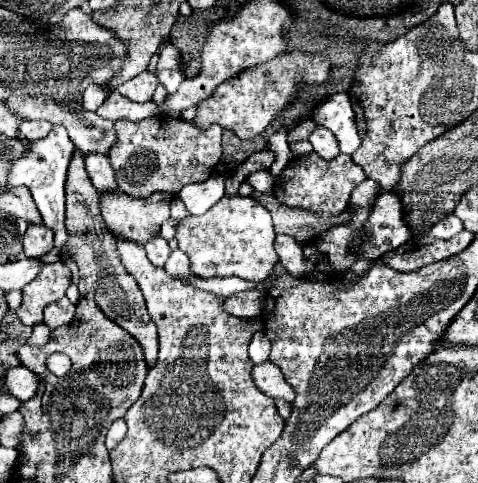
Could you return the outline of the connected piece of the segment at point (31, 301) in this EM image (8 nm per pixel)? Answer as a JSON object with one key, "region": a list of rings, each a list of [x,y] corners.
{"region":[[[62,262],[42,264],[40,274],[22,290],[24,300],[16,310],[16,316],[26,326],[42,322],[44,306],[64,298],[68,286],[70,286],[70,272],[66,264]]]}

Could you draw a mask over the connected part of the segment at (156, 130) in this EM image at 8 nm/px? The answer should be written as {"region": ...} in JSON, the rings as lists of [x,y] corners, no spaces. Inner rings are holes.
{"region":[[[150,116],[138,122],[120,118],[114,122],[114,126],[116,126],[116,144],[110,148],[108,158],[114,166],[118,188],[136,198],[148,196],[152,192],[178,194],[184,184],[206,180],[222,158],[222,128],[218,124],[210,124],[210,128],[202,130],[194,122],[186,122],[176,116]]]}

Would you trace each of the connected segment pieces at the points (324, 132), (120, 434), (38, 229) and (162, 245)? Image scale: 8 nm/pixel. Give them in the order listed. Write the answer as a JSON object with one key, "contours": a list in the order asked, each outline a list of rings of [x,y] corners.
{"contours":[[[[316,126],[314,132],[310,134],[310,144],[314,148],[314,152],[326,160],[332,160],[332,156],[338,156],[338,144],[336,138],[332,136],[332,132],[328,132],[328,128],[324,126]]],[[[120,418],[120,420],[116,420],[116,422],[110,426],[110,430],[108,430],[108,434],[106,434],[106,448],[108,448],[108,450],[116,448],[118,442],[120,442],[124,436],[126,436],[126,420]]],[[[30,224],[24,234],[24,254],[28,258],[42,258],[52,250],[52,230],[44,224]]],[[[154,236],[152,240],[148,240],[144,244],[144,250],[146,250],[146,254],[148,254],[148,258],[150,258],[150,262],[154,266],[164,266],[164,260],[168,258],[170,246],[166,246],[166,242],[164,242],[162,236]]]]}

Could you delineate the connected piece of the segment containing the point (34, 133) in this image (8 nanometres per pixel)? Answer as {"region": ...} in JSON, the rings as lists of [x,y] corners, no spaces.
{"region":[[[22,120],[18,130],[20,130],[20,136],[24,136],[30,142],[34,142],[34,140],[44,138],[52,130],[52,124],[50,122],[28,122],[28,120]]]}

